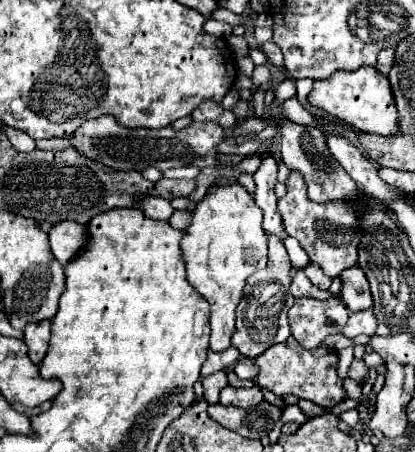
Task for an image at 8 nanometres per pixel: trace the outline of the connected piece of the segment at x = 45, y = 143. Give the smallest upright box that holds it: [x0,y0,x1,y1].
[36,137,72,151]

